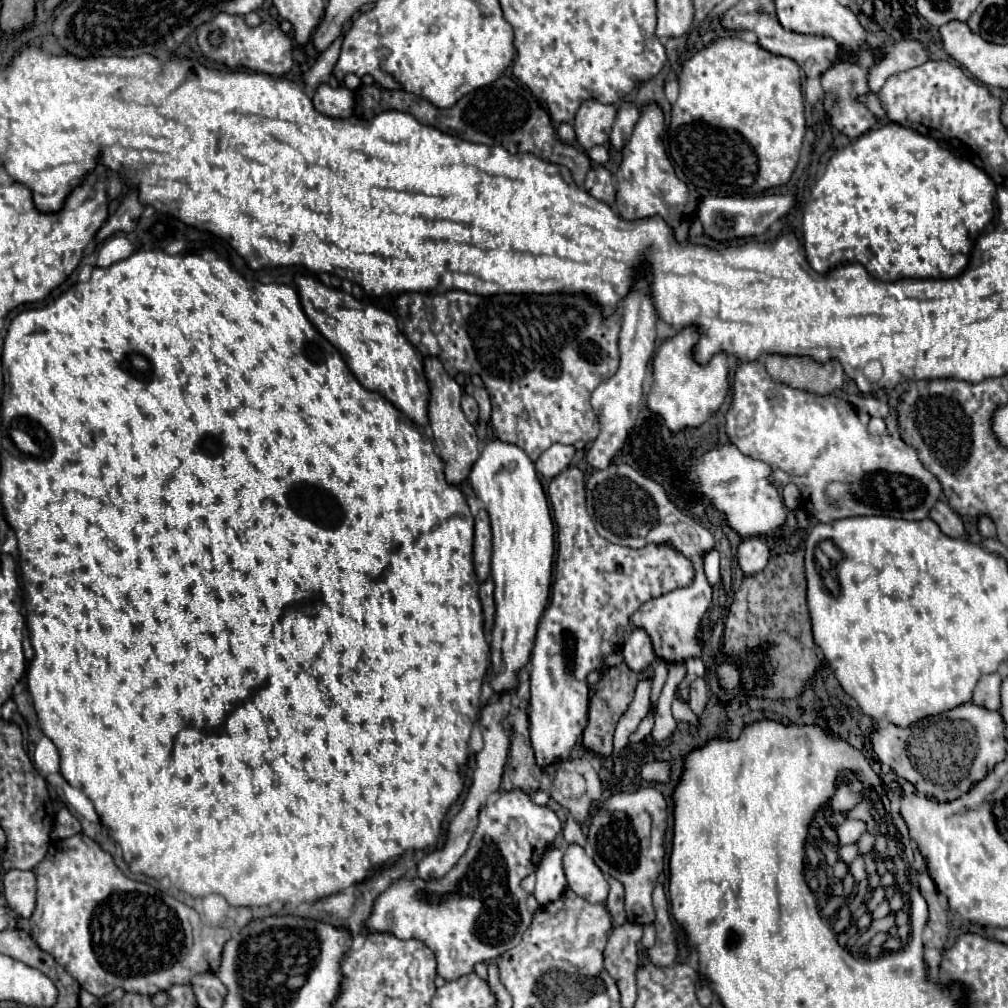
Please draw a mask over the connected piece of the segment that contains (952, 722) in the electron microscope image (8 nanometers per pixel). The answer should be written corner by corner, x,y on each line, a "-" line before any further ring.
963,703
935,717
925,717
911,727
881,725
873,735
873,751
899,777
911,781
929,799
955,799
981,781
995,763
1005,759
1005,723
999,711
985,711
975,703

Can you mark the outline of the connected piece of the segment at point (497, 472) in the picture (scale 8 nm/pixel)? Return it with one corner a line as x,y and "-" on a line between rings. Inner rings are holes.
489,439
475,461
471,473
469,473
471,487
475,495
485,503
485,509
491,519
493,529
493,559
491,559
491,577
495,581
495,629
493,629
493,641
491,641
491,661
493,661
493,691
513,691
519,685
519,671
529,661
533,639
537,631
539,617
547,605
549,599
549,587
551,587
553,573
553,553
555,553
555,529
551,511
547,505
545,491
541,487
541,481
537,477
533,461
525,455
523,449
519,449
513,443
505,443
499,439
-
515,463
513,469
509,465

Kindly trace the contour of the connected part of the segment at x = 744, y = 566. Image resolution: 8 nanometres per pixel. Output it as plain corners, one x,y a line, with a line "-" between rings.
741,541
741,545
737,547
737,563
743,575
755,575
757,571
761,571
767,565
769,557
771,553
767,541

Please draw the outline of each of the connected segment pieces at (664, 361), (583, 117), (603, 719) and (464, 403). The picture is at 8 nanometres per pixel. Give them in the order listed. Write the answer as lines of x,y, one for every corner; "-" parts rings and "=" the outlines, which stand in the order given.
683,327
679,333
665,339
653,361
653,385
647,395
647,405
665,421
671,431
679,431
683,427
699,427
705,423
707,417
721,407
729,391
729,355
725,355
725,351
719,351
709,363
701,365
693,355
695,345
697,327
=
597,99
583,101
575,115
575,133
579,145
591,149
593,145
607,143
615,117
617,117
615,105
605,105
599,103
=
625,663
611,667
603,673
601,681
597,683
595,695
591,697
591,707
589,707
589,723
583,731
583,745
587,747
587,751
607,759
613,753
613,733
615,733
615,725
619,723
619,719
623,717
623,713
627,711
627,707
633,701
635,695
635,685
639,681
639,673
635,673
633,669
629,669
=
463,395
463,399
461,399
461,409
463,409
463,413
467,415
467,421
469,423
475,423
477,421
477,403
475,403
475,399
471,397
471,395

